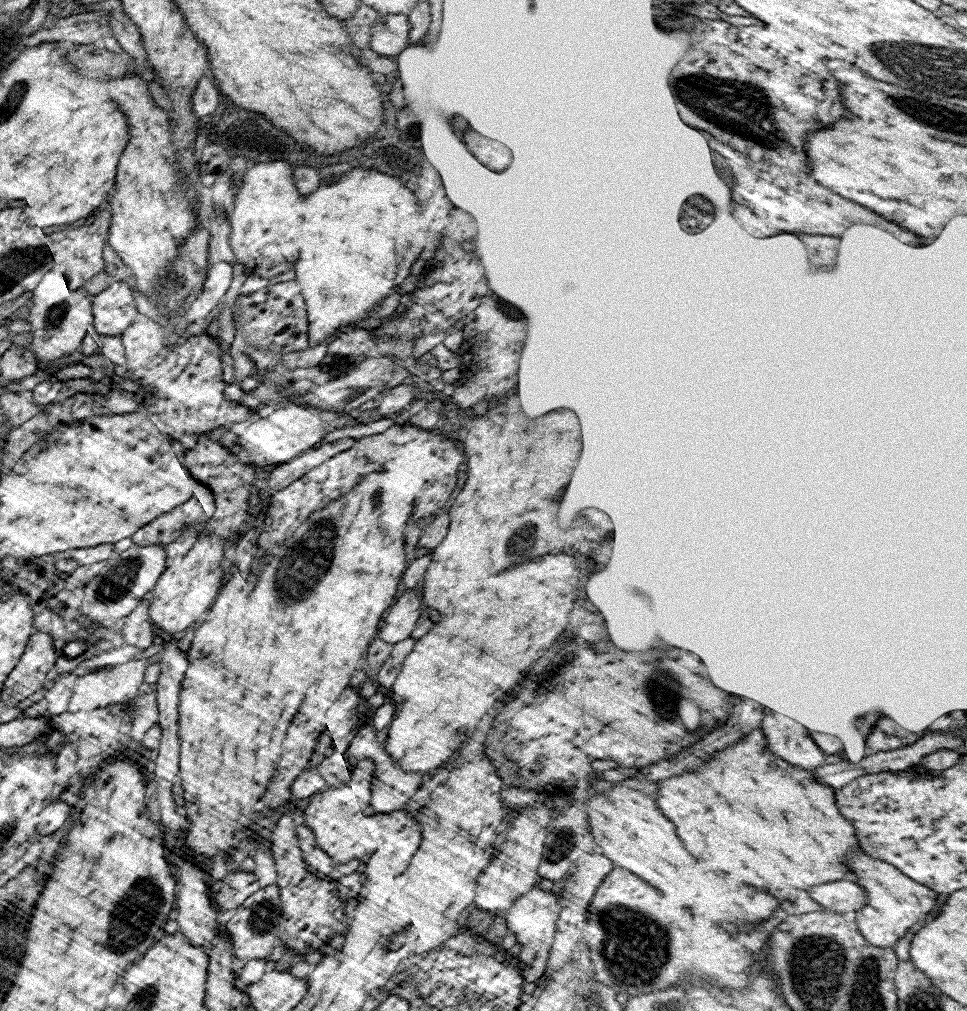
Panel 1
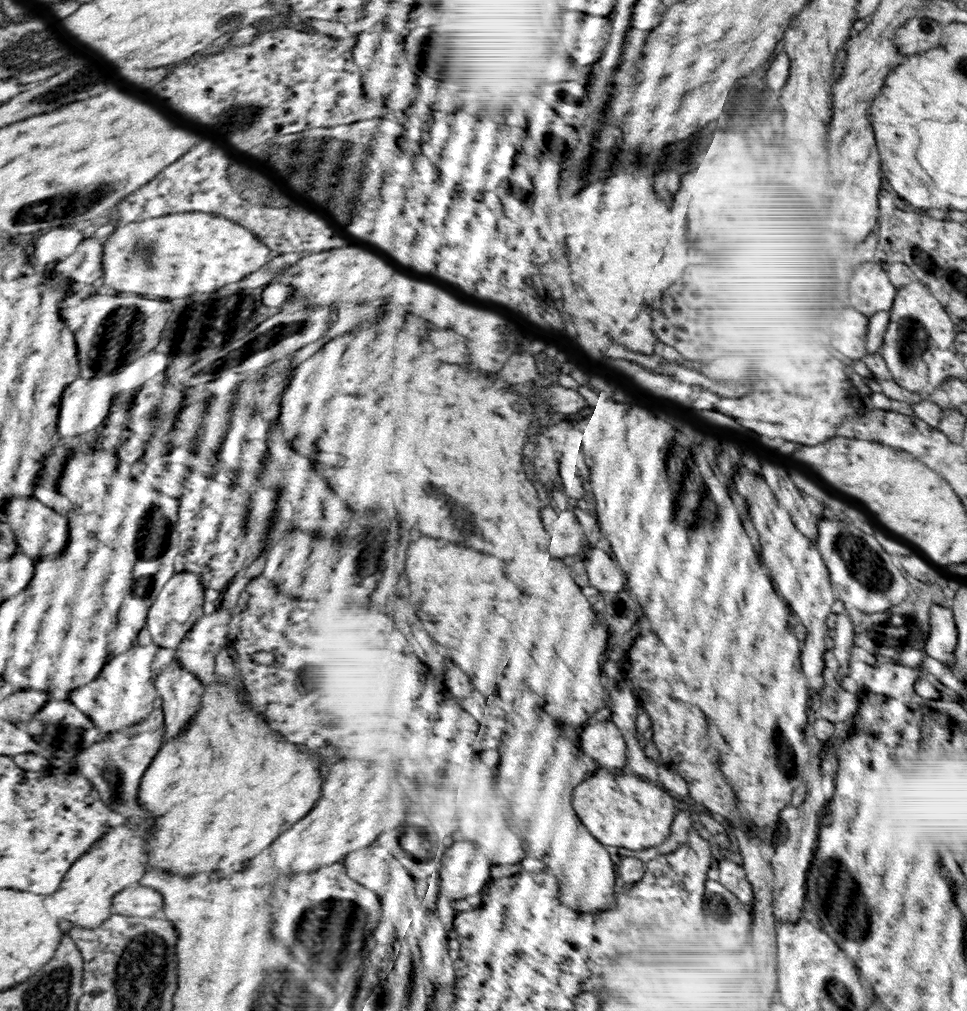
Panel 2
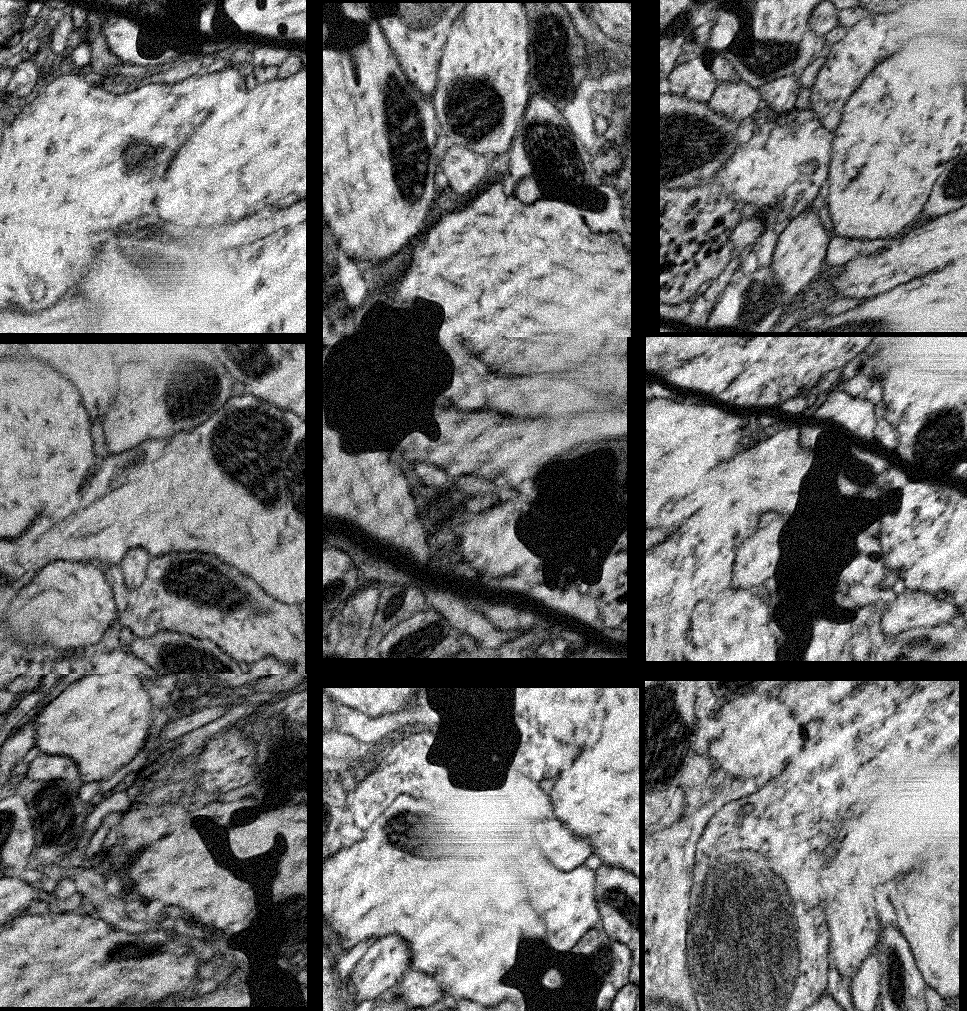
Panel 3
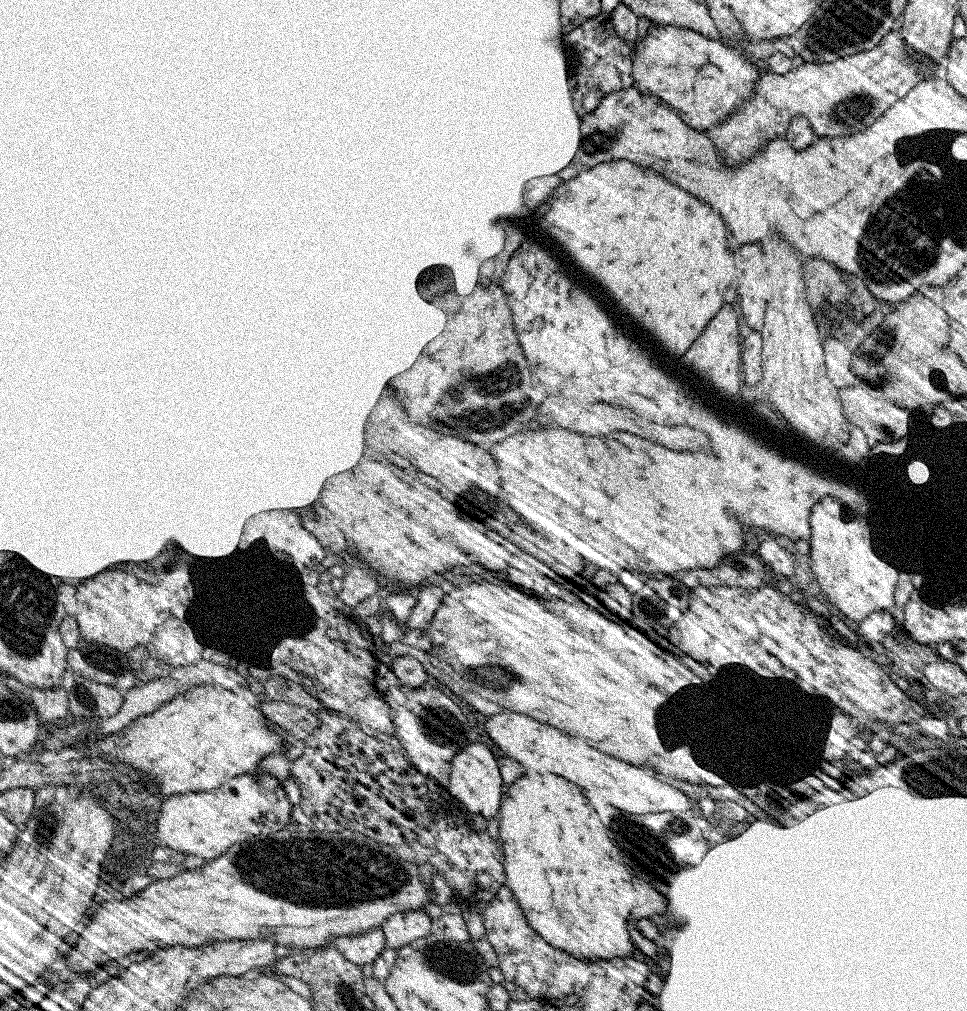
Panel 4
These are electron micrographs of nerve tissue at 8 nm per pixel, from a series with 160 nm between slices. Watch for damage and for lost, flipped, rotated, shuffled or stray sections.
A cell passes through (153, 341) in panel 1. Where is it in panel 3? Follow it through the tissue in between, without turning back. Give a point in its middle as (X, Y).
(739, 98)

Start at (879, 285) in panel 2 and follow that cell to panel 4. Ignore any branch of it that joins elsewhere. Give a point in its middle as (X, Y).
(364, 951)

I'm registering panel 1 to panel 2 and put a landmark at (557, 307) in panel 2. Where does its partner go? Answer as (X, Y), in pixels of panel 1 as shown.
(395, 281)

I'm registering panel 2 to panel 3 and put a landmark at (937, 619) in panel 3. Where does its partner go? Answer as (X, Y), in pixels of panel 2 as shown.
(437, 950)

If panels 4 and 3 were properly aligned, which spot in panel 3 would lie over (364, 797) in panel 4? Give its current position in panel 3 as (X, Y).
(698, 216)

